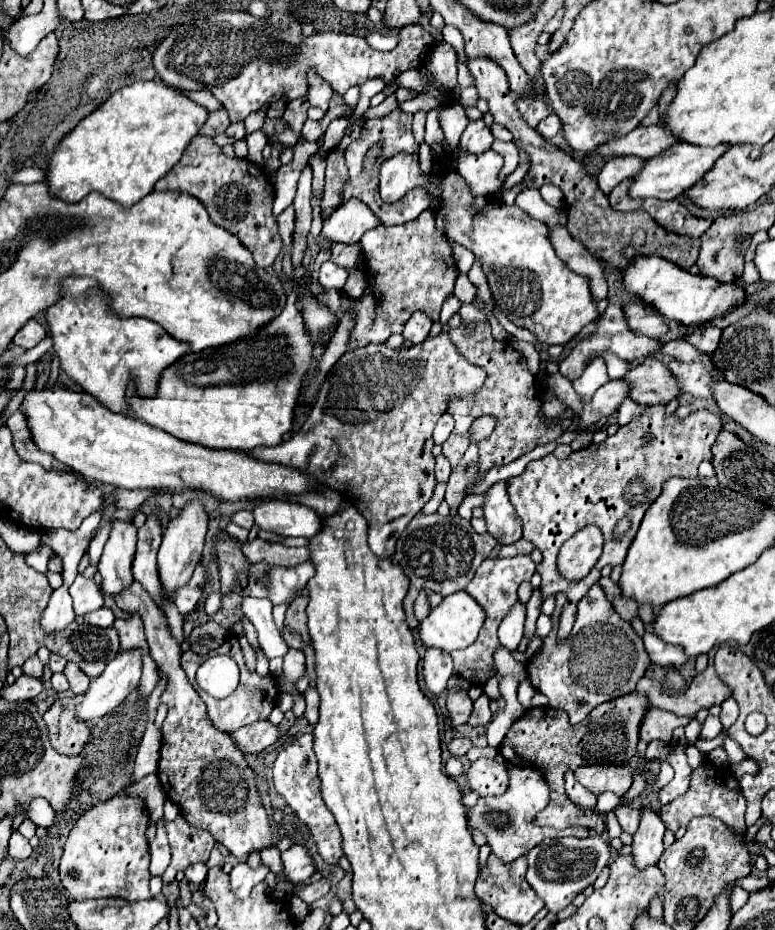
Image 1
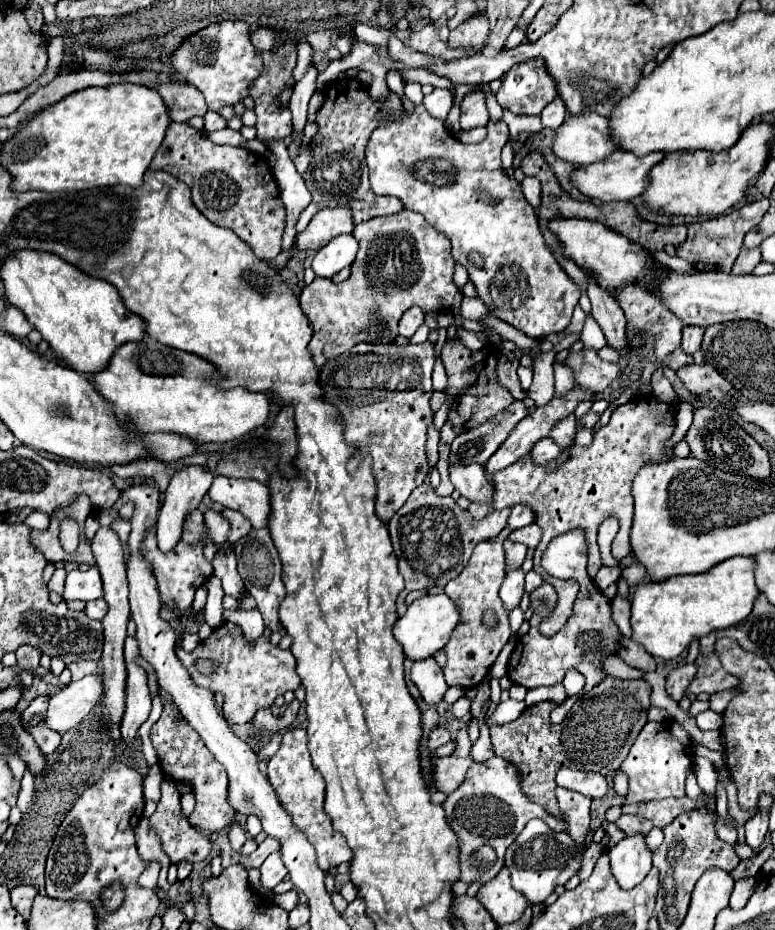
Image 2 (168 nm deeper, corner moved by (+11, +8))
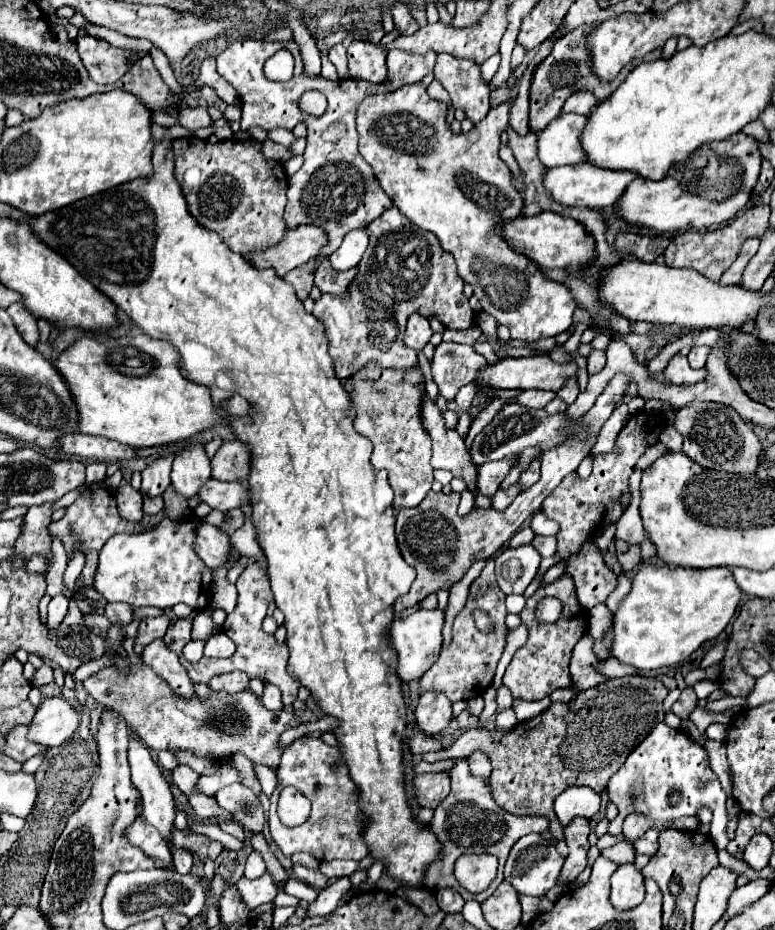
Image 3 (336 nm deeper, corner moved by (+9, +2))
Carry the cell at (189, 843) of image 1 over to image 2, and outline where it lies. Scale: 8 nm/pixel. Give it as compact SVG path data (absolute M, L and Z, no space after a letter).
M170 780L162 782L162 798L158 802L158 808L152 816L148 816L150 828L156 832L156 836L162 842L162 852L168 854L172 864L178 864L182 860L186 862L200 862L210 854L210 840L196 830L194 826L190 826L190 822L180 814L180 792L176 790L176 784Z

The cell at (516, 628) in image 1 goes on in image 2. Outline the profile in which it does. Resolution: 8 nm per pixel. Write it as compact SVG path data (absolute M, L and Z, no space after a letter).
M522 568L506 572L506 578L504 578L502 588L500 588L500 598L502 598L504 610L506 612L514 610L520 604L522 594L524 594L524 572L522 572Z

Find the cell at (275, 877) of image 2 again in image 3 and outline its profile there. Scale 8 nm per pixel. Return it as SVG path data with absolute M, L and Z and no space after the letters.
M268 872L262 878L258 878L258 880L240 878L236 882L236 888L238 888L242 900L246 902L246 906L250 910L256 910L262 904L274 902L274 898L278 894L278 888L276 888L276 884L274 884L274 880L272 880L272 876Z

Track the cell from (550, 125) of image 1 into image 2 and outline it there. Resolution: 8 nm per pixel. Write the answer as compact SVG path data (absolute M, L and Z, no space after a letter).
M560 98L552 100L552 102L544 108L544 112L540 114L542 126L544 126L544 128L552 128L552 130L556 130L556 128L564 122L564 118L566 118L566 108L564 108L564 102L562 102Z

